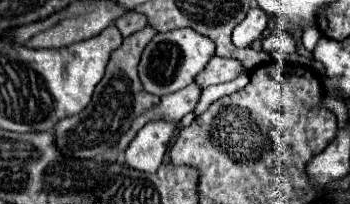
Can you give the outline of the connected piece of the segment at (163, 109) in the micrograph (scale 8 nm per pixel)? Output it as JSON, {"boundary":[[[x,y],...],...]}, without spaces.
{"boundary":[[[194,83],[188,85],[186,89],[180,89],[178,93],[172,93],[172,95],[166,95],[160,99],[160,103],[154,107],[154,109],[148,109],[146,113],[142,113],[140,117],[134,119],[134,123],[130,125],[128,133],[122,137],[122,141],[118,141],[118,151],[124,151],[130,141],[136,137],[136,133],[150,121],[156,121],[156,119],[166,119],[166,121],[174,121],[174,123],[180,123],[180,119],[190,113],[196,103],[200,99],[200,87],[196,87]]]}

